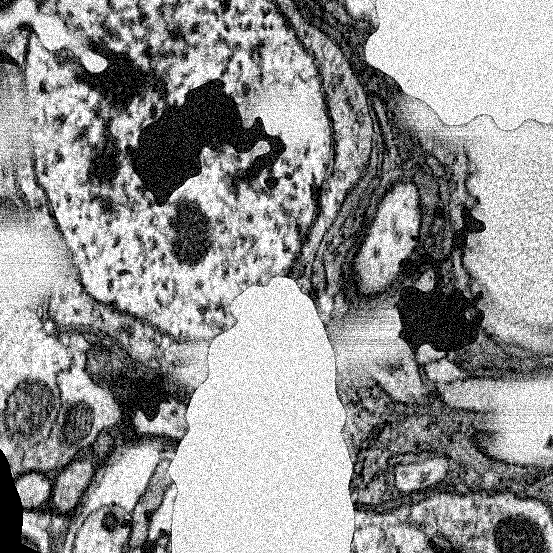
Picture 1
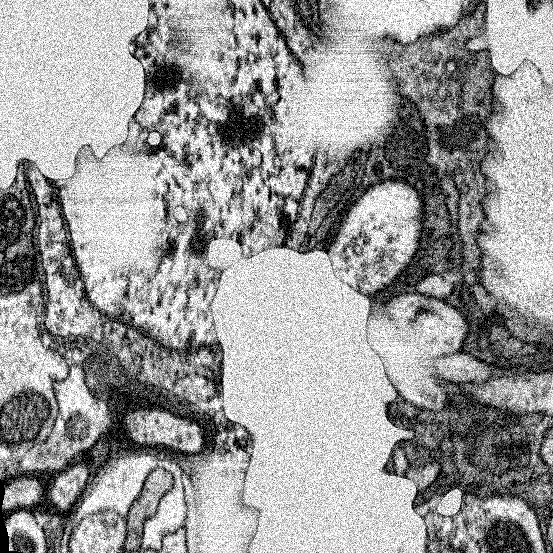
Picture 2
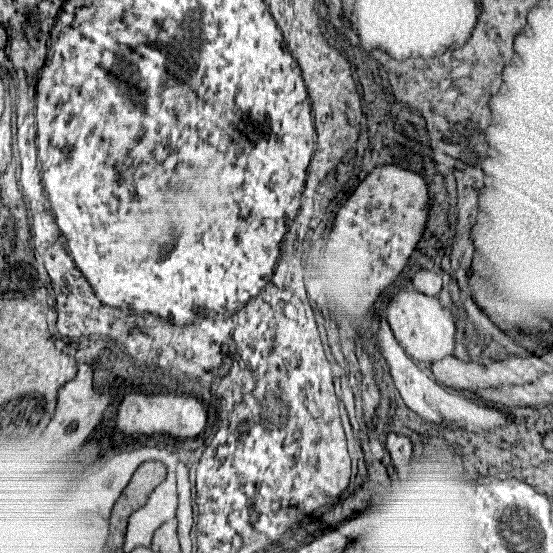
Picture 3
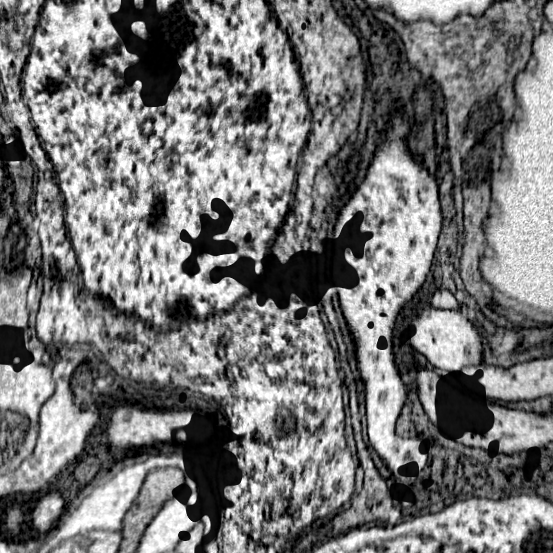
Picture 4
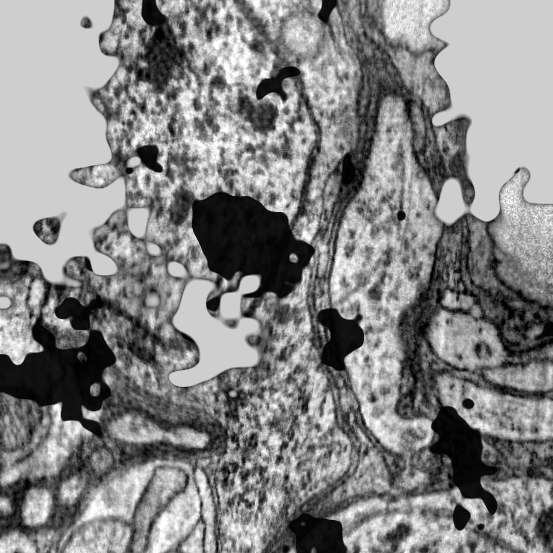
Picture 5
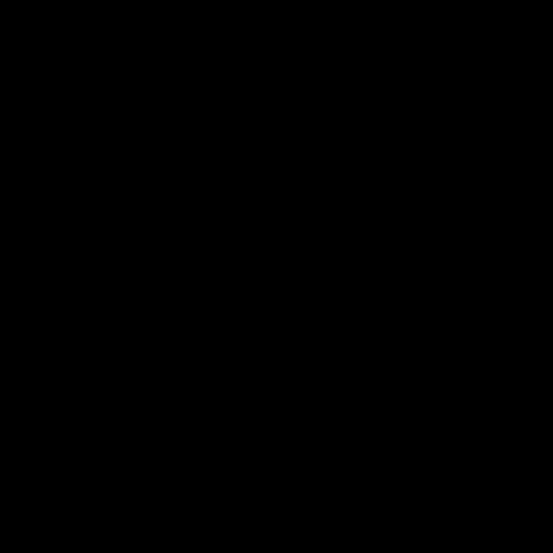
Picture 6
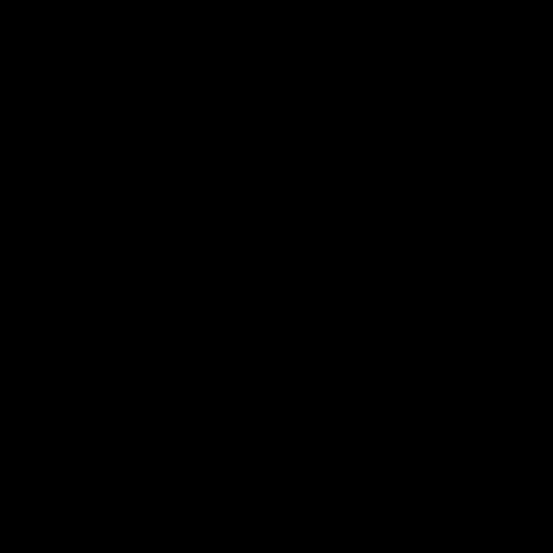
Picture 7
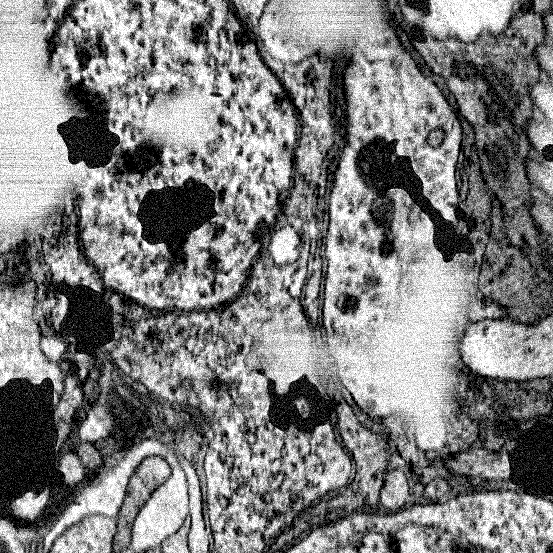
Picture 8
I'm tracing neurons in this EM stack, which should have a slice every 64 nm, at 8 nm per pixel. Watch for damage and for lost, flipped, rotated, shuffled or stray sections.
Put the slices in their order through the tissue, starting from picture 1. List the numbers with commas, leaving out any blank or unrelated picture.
1, 2, 3, 4, 5, 8

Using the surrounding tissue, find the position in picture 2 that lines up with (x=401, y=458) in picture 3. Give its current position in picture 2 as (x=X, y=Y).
(x=401, y=463)

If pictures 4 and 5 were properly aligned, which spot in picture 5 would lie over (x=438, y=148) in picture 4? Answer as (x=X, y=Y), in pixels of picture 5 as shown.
(x=426, y=158)

